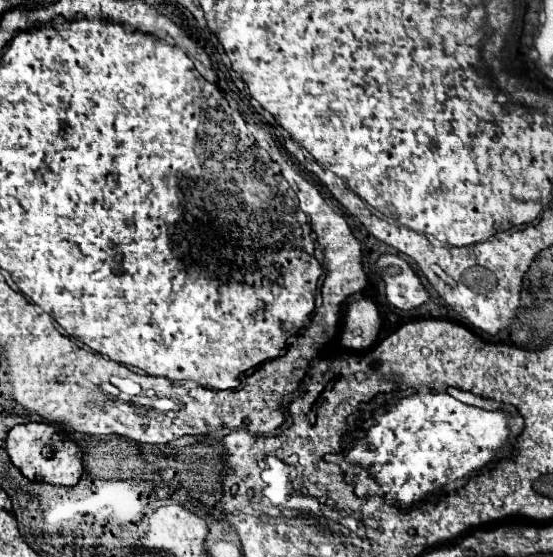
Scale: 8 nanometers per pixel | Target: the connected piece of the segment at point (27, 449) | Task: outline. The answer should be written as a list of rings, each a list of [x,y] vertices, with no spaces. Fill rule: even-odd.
[[[25,423],[15,425],[7,435],[7,453],[19,471],[31,479],[31,481],[45,481],[53,485],[77,485],[83,473],[83,455],[77,441],[65,433],[61,425],[49,425],[49,423]],[[43,449],[53,449],[53,457],[43,457]]]

